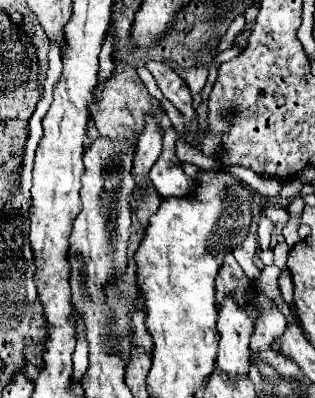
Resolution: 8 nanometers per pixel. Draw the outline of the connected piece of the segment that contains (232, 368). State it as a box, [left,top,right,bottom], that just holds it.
[217,298,253,378]

